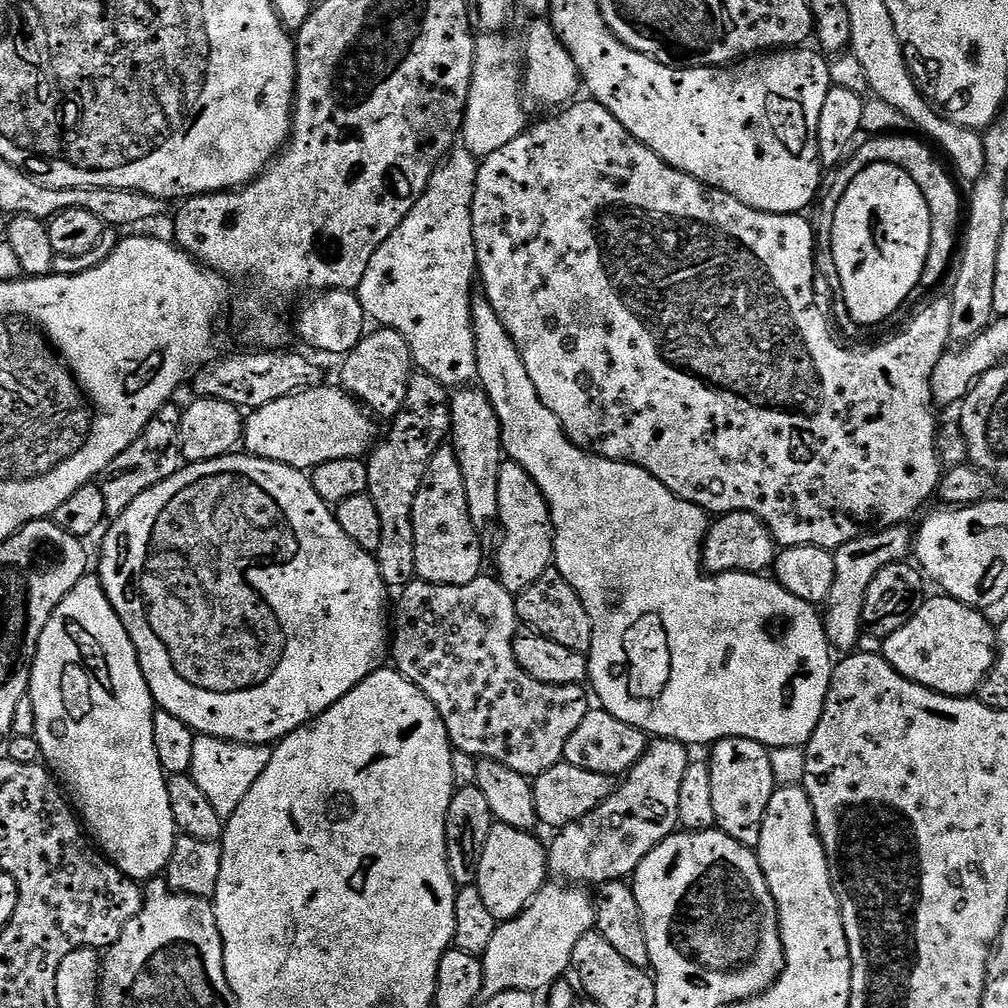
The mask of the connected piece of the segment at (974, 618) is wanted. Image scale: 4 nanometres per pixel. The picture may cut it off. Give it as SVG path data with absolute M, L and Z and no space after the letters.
M929 595L921 603L914 618L910 618L910 622L902 626L902 630L894 630L894 634L886 637L882 644L882 655L890 667L898 670L898 674L902 674L907 680L932 688L944 696L971 697L984 683L988 671L992 668L992 663L996 660L998 632L994 624L992 628L991 622L984 617L987 615L981 609L963 604L961 600L956 600L953 596L939 595Z

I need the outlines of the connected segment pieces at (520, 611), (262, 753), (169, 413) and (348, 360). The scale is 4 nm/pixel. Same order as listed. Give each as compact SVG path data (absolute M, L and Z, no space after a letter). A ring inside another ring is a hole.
M558 571L544 572L538 582L530 582L526 590L518 593L516 615L525 629L542 634L562 646L570 646L570 650L587 654L592 649L594 622L590 622L590 614L586 614L586 606L582 606L582 598L578 598L574 586Z
M196 736L194 742L194 758L190 775L206 798L214 805L214 810L222 817L230 817L238 806L242 806L242 798L250 794L250 786L258 782L262 770L266 770L266 762L270 762L272 748L262 744L234 744L227 740L219 740L213 736Z
M169 402L162 406L162 410L158 410L154 418L150 418L146 430L142 430L134 443L126 446L126 450L122 450L122 454L118 454L118 458L114 458L114 462L110 462L110 466L106 466L106 470L98 477L98 487L106 502L106 517L109 521L126 514L126 506L130 506L130 502L134 502L138 494L146 494L150 486L170 478L185 467L184 451L180 445L181 415L181 409L176 409L175 403Z
M380 326L375 330L377 332L369 331L365 334L358 346L354 346L354 350L350 350L348 355L343 357L341 364L344 365L340 368L339 383L344 391L355 396L369 413L377 417L395 418L406 402L408 381L414 375L412 351L406 338L402 338L402 334L398 334L393 328Z

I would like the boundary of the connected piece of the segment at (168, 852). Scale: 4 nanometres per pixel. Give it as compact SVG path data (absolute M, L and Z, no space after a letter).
M85 574L62 598L62 602L54 610L50 622L46 622L46 630L42 630L42 638L38 638L36 657L32 663L32 673L28 683L28 697L34 706L34 718L36 719L36 741L40 743L40 755L43 763L58 777L61 785L66 789L87 835L98 845L101 852L115 864L122 874L126 874L131 880L148 882L165 871L174 854L174 846L178 839L178 829L174 820L174 810L170 806L170 794L168 793L168 776L164 767L158 762L158 750L154 746L154 722L152 713L154 701L152 691L144 677L142 666L138 662L138 654L126 626L118 618L110 598L104 593L104 587L100 584L100 577L96 574Z

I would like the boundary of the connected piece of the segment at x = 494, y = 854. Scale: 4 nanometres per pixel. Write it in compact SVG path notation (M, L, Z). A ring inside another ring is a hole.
M496 822L490 830L490 838L486 838L475 885L482 890L482 899L497 922L512 920L523 912L549 879L548 853L545 845L540 845L534 837L531 831Z

